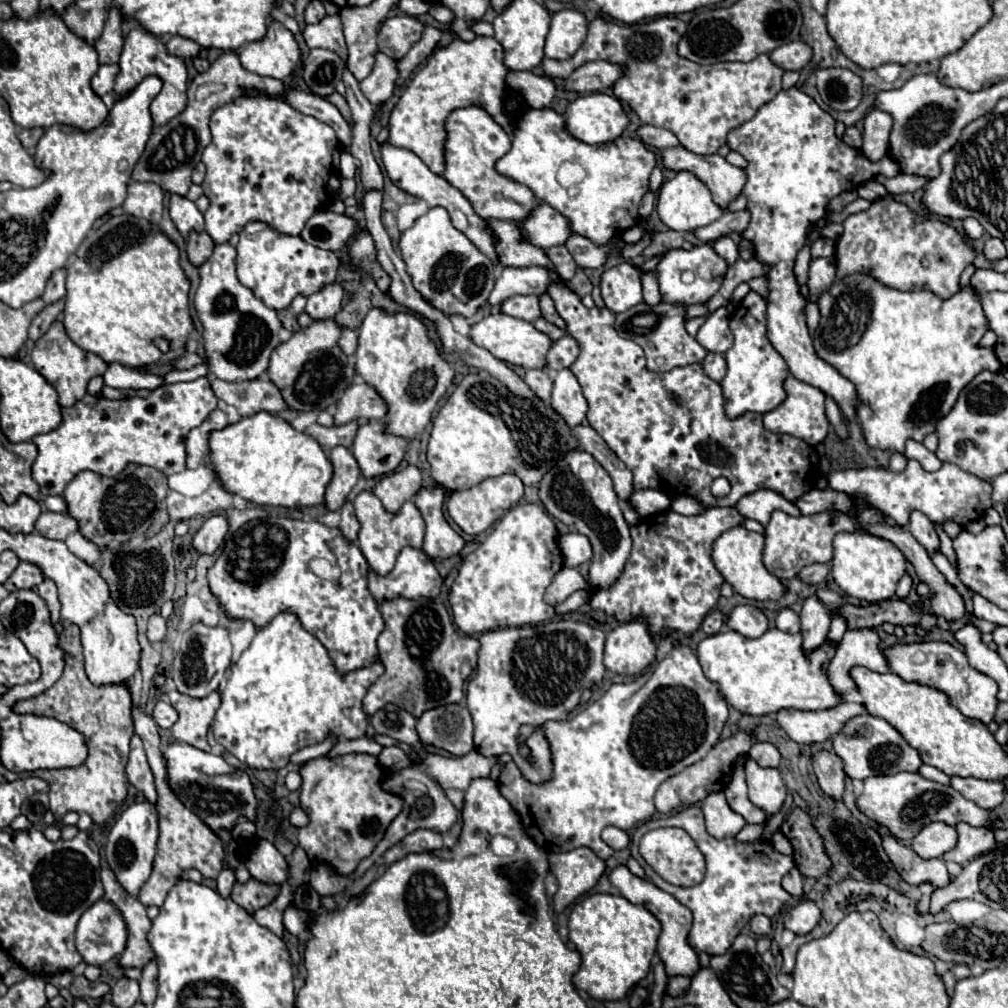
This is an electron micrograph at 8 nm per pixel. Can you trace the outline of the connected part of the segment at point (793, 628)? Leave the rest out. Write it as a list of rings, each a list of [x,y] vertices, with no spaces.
[[[785,607],[783,611],[779,611],[775,623],[781,631],[787,631],[787,633],[797,633],[799,631],[799,615],[791,607]]]

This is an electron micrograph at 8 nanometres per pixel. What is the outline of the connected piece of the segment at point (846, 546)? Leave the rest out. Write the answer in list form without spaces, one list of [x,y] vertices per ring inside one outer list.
[[[839,533],[833,541],[831,573],[835,583],[851,597],[865,599],[869,603],[885,601],[895,595],[897,581],[907,571],[905,555],[887,539],[869,533]]]

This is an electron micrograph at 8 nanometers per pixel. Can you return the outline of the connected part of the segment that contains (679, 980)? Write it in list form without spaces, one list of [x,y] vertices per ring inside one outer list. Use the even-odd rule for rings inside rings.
[[[671,977],[667,981],[667,995],[681,995],[685,991],[685,987],[691,983],[689,977]]]

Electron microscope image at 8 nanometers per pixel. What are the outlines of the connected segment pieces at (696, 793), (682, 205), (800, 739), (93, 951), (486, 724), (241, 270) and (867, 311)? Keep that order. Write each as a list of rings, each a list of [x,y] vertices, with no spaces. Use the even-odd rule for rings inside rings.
[[[737,733],[737,735],[731,735],[729,739],[717,743],[703,761],[683,769],[681,773],[677,773],[675,777],[669,777],[667,781],[663,781],[655,793],[655,807],[657,811],[661,813],[669,813],[671,809],[679,807],[679,805],[693,805],[693,803],[699,803],[703,801],[709,793],[715,793],[715,791],[723,791],[727,785],[729,785],[729,779],[731,779],[731,773],[733,773],[733,761],[737,755],[741,753],[747,753],[751,747],[751,735],[747,733]]]
[[[687,171],[677,173],[673,179],[661,185],[661,189],[657,191],[657,213],[661,221],[673,231],[693,231],[717,221],[723,215],[723,211],[713,203],[707,185],[703,185],[703,181]]]
[[[843,701],[837,707],[825,711],[781,709],[777,713],[777,721],[795,743],[805,745],[833,737],[835,733],[839,733],[839,729],[843,729],[849,719],[863,715],[865,711],[867,709],[861,703]]]
[[[105,897],[95,901],[77,923],[77,951],[87,965],[103,965],[109,959],[123,953],[123,945],[127,945],[127,925],[123,925],[123,917],[119,917],[119,909],[111,905]]]
[[[549,621],[487,631],[479,637],[479,643],[477,671],[467,685],[467,709],[473,717],[475,749],[487,757],[511,753],[527,781],[543,783],[551,777],[549,745],[541,731],[535,731],[525,739],[529,755],[521,755],[519,729],[525,723],[539,727],[549,719],[567,719],[577,707],[579,695],[601,683],[605,673],[605,633],[587,623]]]
[[[249,221],[239,233],[237,277],[271,309],[285,309],[295,295],[311,295],[325,283],[333,283],[337,267],[339,259],[333,251],[309,245],[301,237],[277,233],[263,221]]]
[[[853,273],[853,275],[847,275],[843,279],[837,279],[831,289],[823,291],[819,295],[819,309],[821,309],[821,321],[819,321],[819,327],[815,329],[813,333],[813,341],[815,341],[815,349],[817,349],[817,355],[823,357],[829,365],[833,365],[843,377],[847,377],[849,381],[855,383],[857,387],[857,395],[861,399],[861,407],[857,411],[859,419],[861,419],[861,425],[863,425],[863,433],[865,433],[865,439],[871,447],[877,447],[877,449],[893,449],[897,453],[903,453],[905,451],[905,443],[907,439],[915,439],[915,441],[923,441],[923,437],[927,433],[933,433],[935,431],[935,421],[939,417],[943,417],[945,413],[951,411],[951,407],[955,405],[957,401],[957,395],[959,391],[981,371],[989,369],[989,371],[999,371],[1001,369],[1001,363],[999,359],[995,357],[995,351],[991,347],[981,347],[979,341],[981,337],[985,335],[987,331],[987,317],[981,309],[981,299],[979,295],[975,293],[975,287],[973,285],[965,285],[961,287],[953,297],[949,297],[947,301],[941,301],[941,297],[935,297],[935,293],[927,291],[927,289],[921,289],[921,291],[899,291],[899,289],[891,289],[879,281],[873,281],[871,275],[867,273]]]

